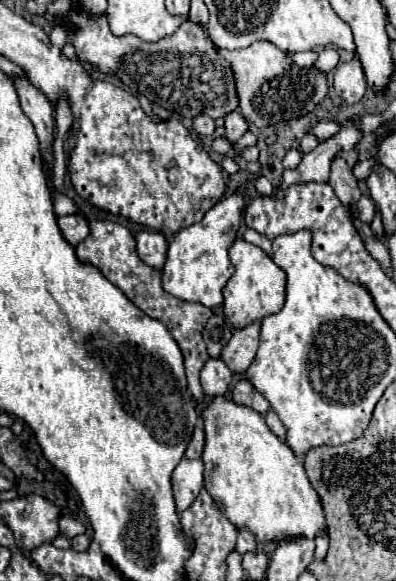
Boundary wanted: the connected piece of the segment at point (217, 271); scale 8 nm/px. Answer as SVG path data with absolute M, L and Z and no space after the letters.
M232 193L230 197L218 201L200 223L194 223L182 231L178 231L168 245L166 263L162 269L162 287L166 293L182 299L196 301L204 307L222 305L222 289L234 273L234 265L230 261L230 247L238 237L240 221L242 221L244 197L240 193Z

